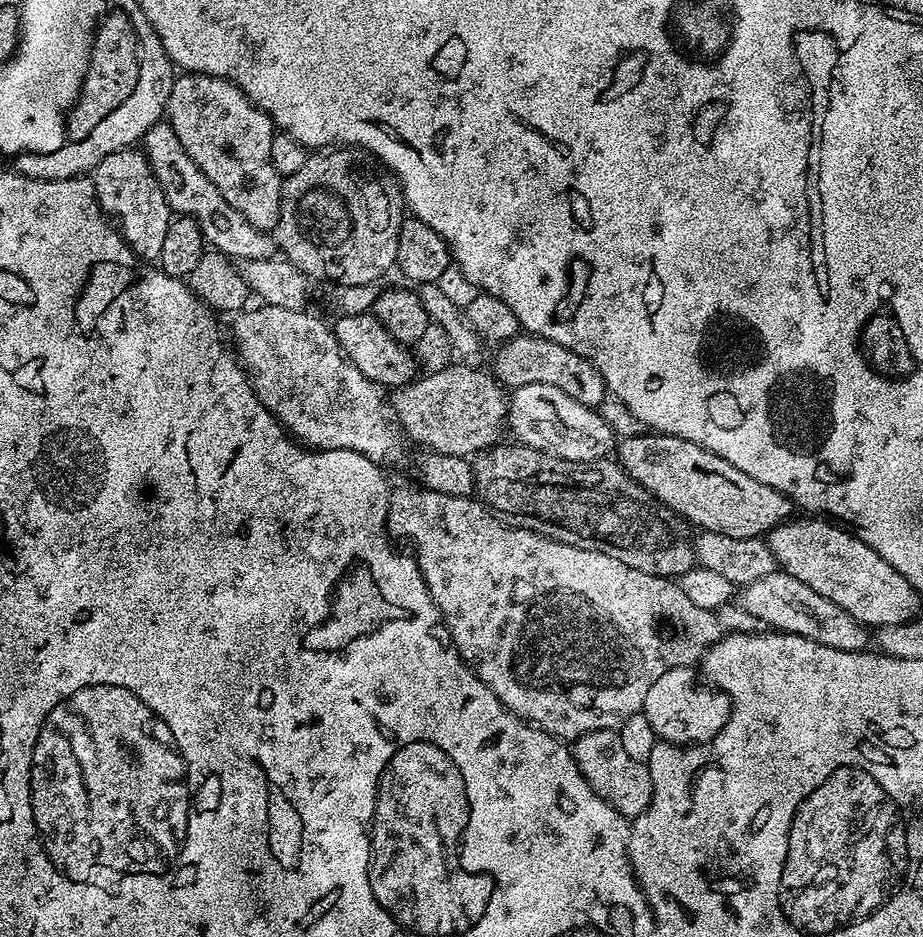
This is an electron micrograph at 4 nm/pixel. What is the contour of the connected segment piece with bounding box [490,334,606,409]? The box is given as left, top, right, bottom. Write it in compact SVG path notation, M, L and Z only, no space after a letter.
M517 334L495 351L496 357L492 360L490 371L505 389L515 390L531 384L555 386L557 390L562 390L562 394L570 394L574 402L582 402L582 406L595 409L606 399L604 379L594 365L582 358L582 354L566 346L558 346L558 342L550 342L550 338Z

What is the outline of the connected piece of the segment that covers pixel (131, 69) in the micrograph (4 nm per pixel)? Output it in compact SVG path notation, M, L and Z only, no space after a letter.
M112 10L99 21L99 28L93 40L89 70L81 86L80 96L77 97L67 118L69 133L76 134L81 131L80 120L88 120L87 122L92 124L102 122L102 118L118 110L118 106L122 106L126 98L136 95L141 43L141 37L136 37L136 28L126 13Z

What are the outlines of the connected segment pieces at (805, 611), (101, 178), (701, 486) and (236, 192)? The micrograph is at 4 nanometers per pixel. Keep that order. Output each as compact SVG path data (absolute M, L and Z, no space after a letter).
M777 570L766 574L766 578L758 578L758 582L743 585L738 604L752 615L756 615L764 626L777 632L798 634L802 638L810 638L814 642L822 642L822 646L834 646L834 650L850 650L862 652L869 647L869 631L842 606L834 606L830 598L822 598L818 590L810 590L806 582L798 582L798 578L789 572Z
M131 147L118 150L114 154L106 154L106 158L102 158L102 162L98 162L98 166L90 173L90 179L96 191L96 201L100 203L105 216L114 221L120 237L128 243L132 253L144 262L159 261L166 239L166 230L170 230L170 222L174 218L174 213L172 207L166 202L164 187L158 182L143 151Z
M663 434L626 437L619 441L619 452L618 463L627 476L641 484L659 504L665 504L689 525L697 524L695 527L705 532L726 534L729 538L760 538L793 515L794 505L788 497L758 482L758 478L742 474L738 466L730 466L726 458L698 446L692 440Z
M180 74L173 79L172 89L168 91L166 120L174 134L178 134L178 142L182 142L186 154L194 158L198 170L202 170L206 178L218 186L218 194L222 194L222 198L226 198L226 202L230 202L230 206L234 206L234 210L238 210L250 226L271 233L280 217L282 178L270 160L270 144L277 133L270 117L257 104L252 104L237 84L223 76Z

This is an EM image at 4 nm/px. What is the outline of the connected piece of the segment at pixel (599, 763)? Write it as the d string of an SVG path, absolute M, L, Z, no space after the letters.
M615 729L587 732L573 743L572 749L576 765L592 792L618 809L625 818L634 818L648 808L653 796L653 780L647 765L628 756Z

